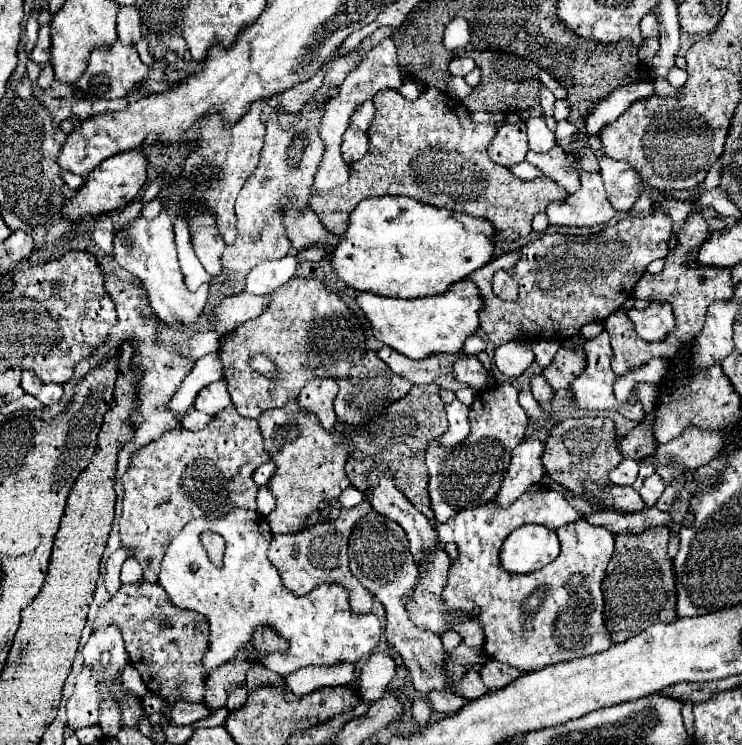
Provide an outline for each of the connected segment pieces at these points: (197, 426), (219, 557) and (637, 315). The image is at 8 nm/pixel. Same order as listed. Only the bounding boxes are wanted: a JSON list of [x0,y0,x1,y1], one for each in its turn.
[[181,408,211,430],[201,531,225,566],[627,302,675,342]]

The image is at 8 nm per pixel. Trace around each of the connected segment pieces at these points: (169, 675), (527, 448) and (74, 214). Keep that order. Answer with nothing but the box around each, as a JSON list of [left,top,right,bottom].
[[93,578,209,704],[495,438,545,508],[61,150,147,222]]

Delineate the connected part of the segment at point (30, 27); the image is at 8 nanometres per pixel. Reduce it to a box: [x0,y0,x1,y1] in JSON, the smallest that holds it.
[25,16,39,54]

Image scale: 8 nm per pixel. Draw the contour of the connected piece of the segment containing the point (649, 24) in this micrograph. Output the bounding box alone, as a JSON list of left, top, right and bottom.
[639,14,659,40]

